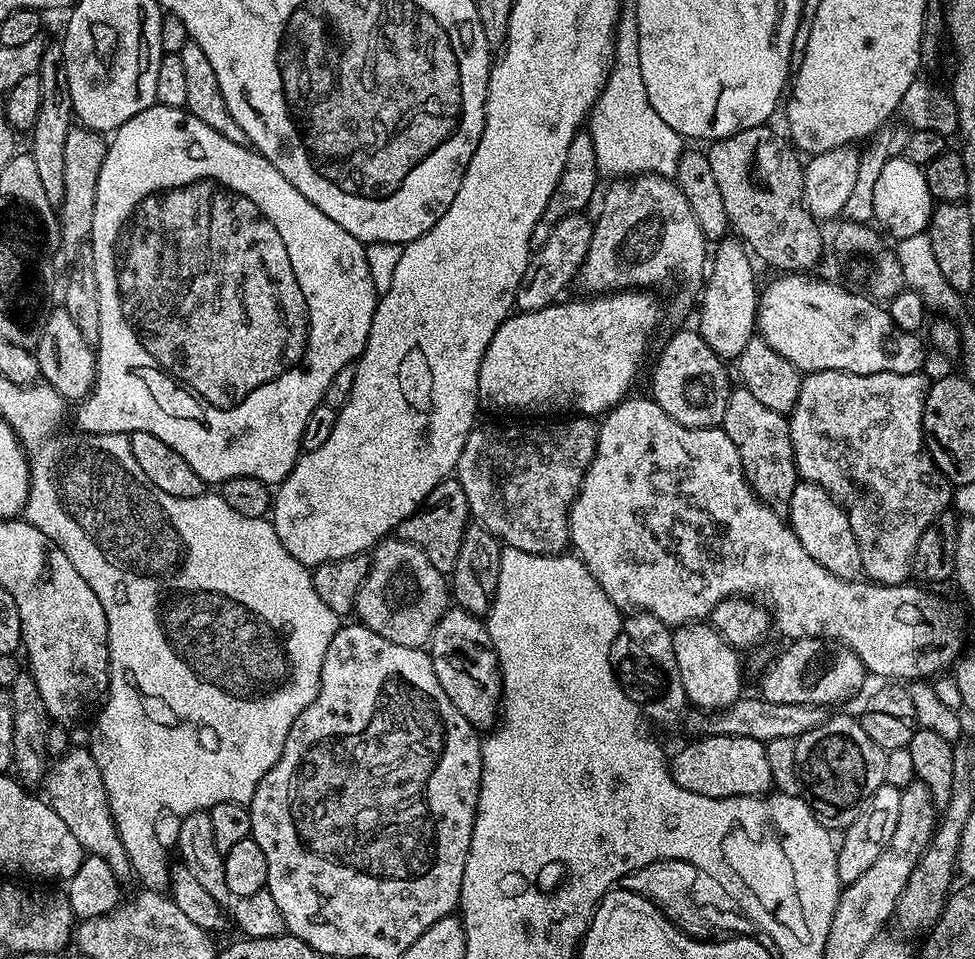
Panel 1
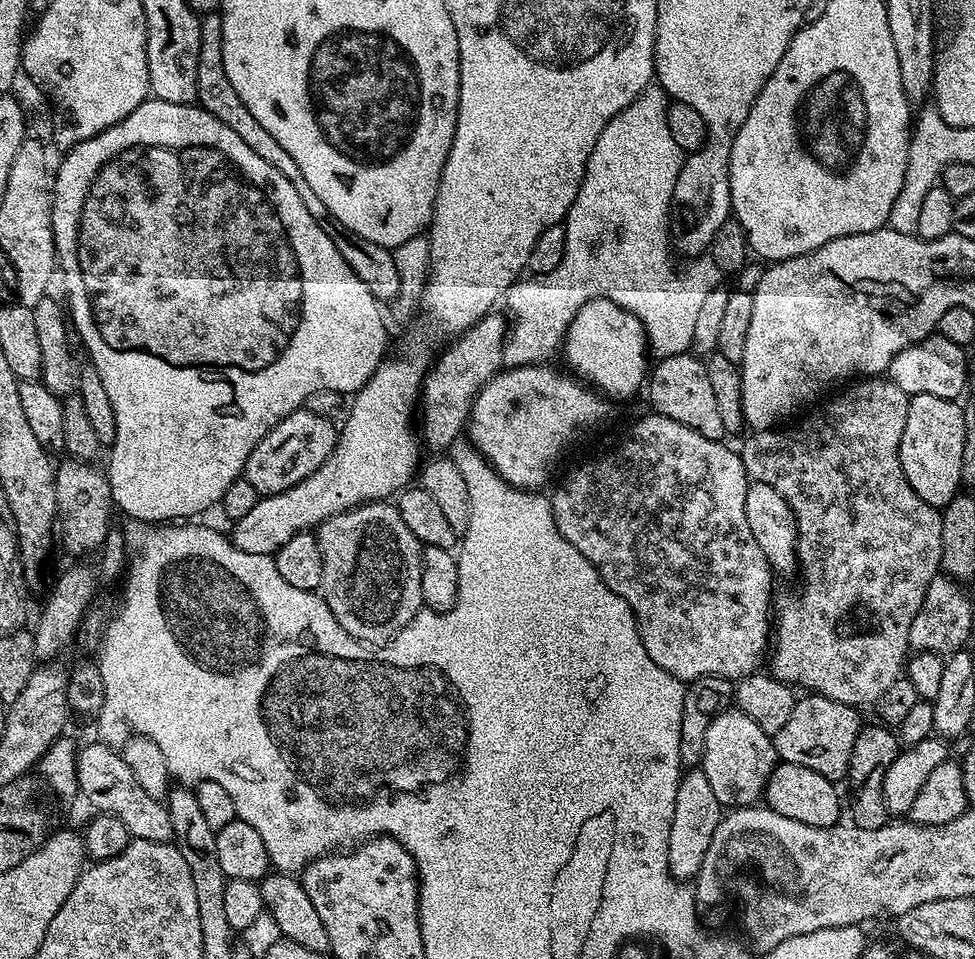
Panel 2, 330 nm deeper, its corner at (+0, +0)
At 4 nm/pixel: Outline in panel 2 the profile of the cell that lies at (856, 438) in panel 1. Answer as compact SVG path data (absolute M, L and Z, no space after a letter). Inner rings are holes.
M860 378L857 384L849 383L845 392L837 394L833 400L825 399L817 412L812 412L801 424L793 428L777 426L765 432L753 431L752 437L739 449L744 469L755 482L766 482L766 486L774 486L778 494L786 500L796 519L796 558L798 561L798 581L800 580L800 600L796 596L779 597L774 608L774 643L770 648L771 675L783 684L797 686L801 684L809 693L825 696L834 702L842 702L853 706L860 704L875 705L876 700L888 687L901 679L910 655L908 635L910 622L914 622L914 614L922 606L926 598L926 590L930 582L941 571L942 558L942 518L941 509L930 506L914 494L914 486L906 482L906 474L902 474L900 461L900 443L902 430L906 430L906 414L910 397L894 382L887 378Z

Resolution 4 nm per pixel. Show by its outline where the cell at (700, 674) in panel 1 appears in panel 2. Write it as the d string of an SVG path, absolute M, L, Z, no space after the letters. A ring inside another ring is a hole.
M739 710L728 711L719 712L706 729L702 769L718 802L735 810L755 805L763 797L778 757L772 737L765 734L754 718Z

